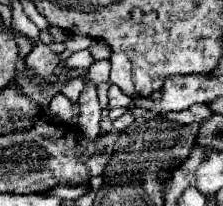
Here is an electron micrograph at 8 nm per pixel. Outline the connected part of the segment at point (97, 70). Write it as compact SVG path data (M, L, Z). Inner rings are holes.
M97 60L97 62L91 64L91 68L87 72L87 80L91 80L93 84L109 82L109 70L111 70L111 62L109 60Z

